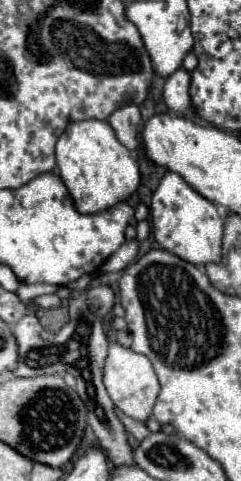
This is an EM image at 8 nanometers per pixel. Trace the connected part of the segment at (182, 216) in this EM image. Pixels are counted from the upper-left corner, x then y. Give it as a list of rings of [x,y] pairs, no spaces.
[[[167,172],[153,198],[151,198],[151,224],[153,236],[163,250],[193,262],[195,266],[205,266],[209,262],[221,260],[221,240],[223,240],[224,222],[217,212],[217,206],[195,192],[179,174]]]

